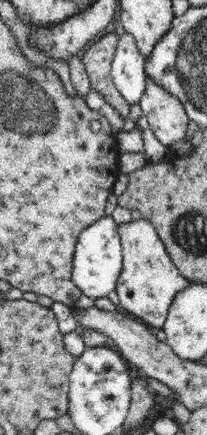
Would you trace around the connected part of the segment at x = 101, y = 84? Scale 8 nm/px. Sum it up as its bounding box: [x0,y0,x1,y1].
[82,30,131,122]

